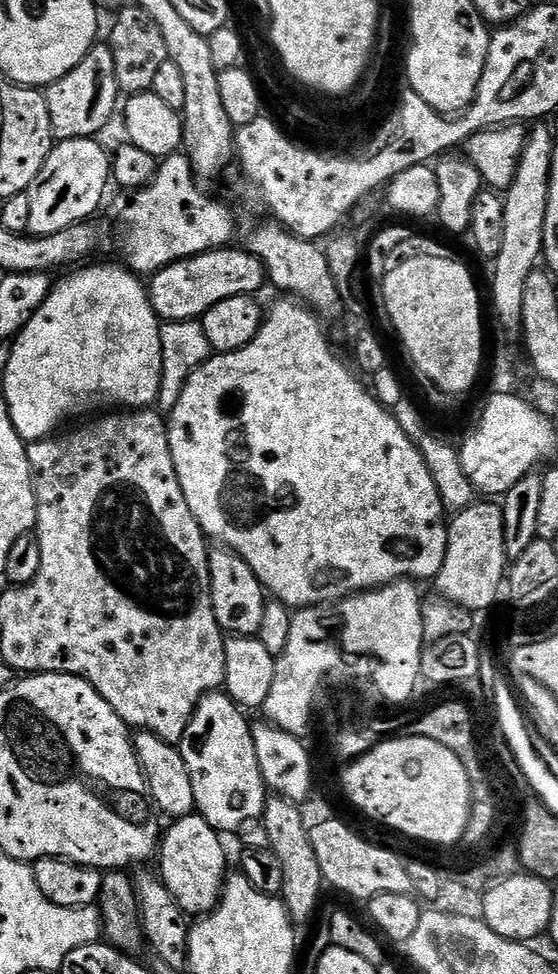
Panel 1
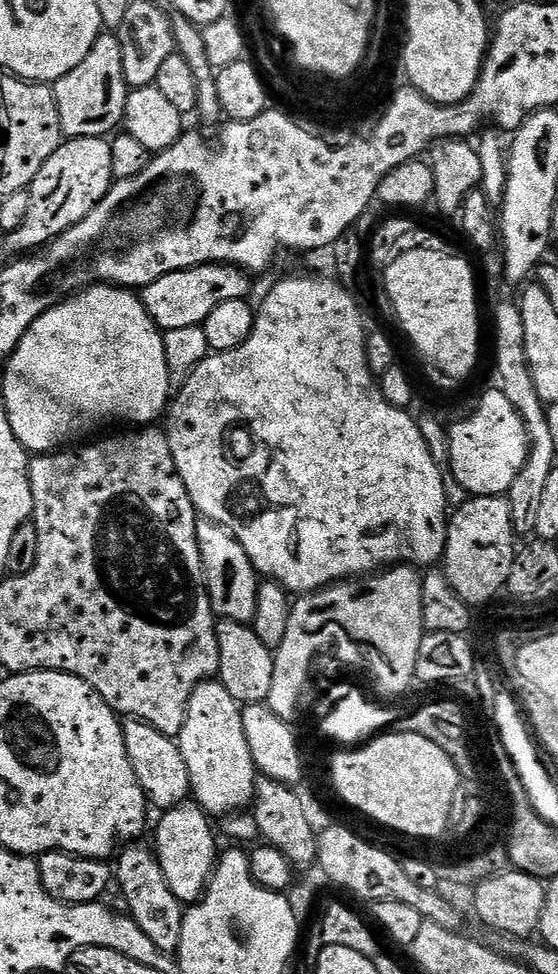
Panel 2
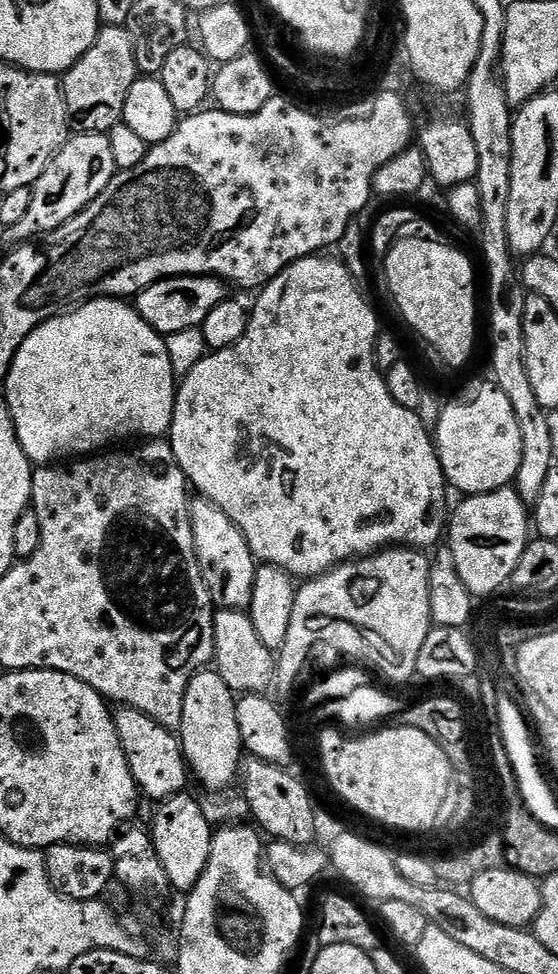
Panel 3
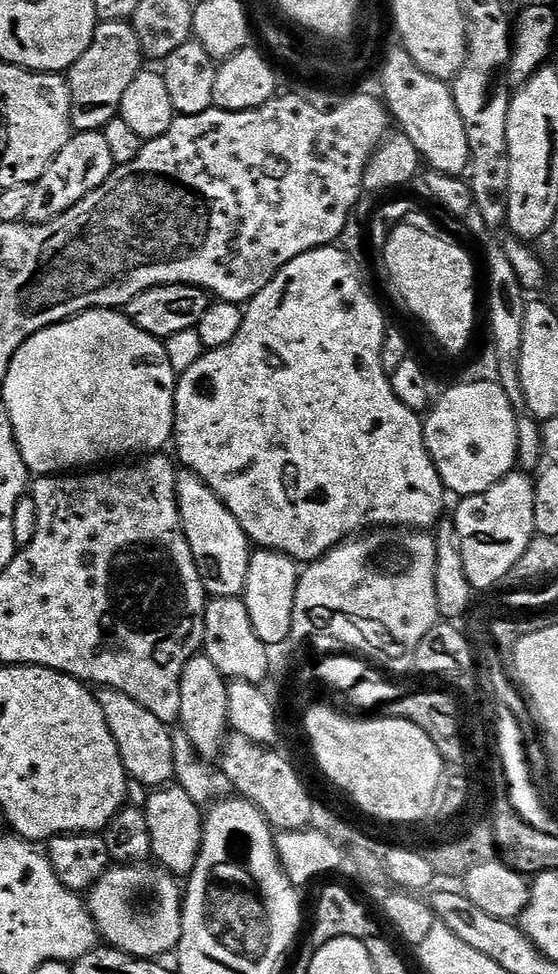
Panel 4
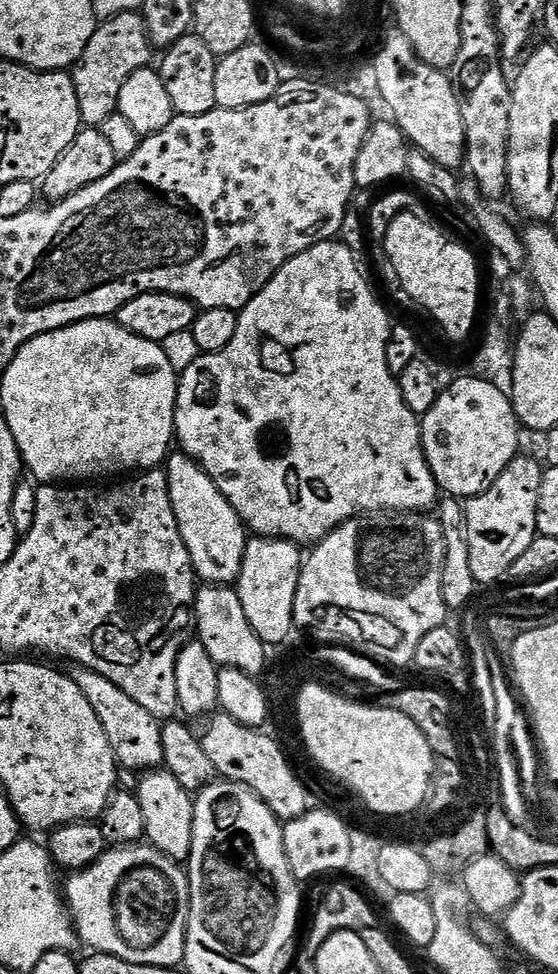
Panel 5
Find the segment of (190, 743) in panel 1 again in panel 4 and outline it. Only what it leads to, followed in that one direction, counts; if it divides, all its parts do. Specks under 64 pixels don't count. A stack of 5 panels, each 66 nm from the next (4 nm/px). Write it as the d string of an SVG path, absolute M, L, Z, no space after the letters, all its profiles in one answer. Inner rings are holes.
M206 655L195 656L186 662L180 679L182 706L180 707L179 727L193 743L194 750L205 761L212 762L219 757L224 741L230 732L228 723L228 686L218 666L210 662Z

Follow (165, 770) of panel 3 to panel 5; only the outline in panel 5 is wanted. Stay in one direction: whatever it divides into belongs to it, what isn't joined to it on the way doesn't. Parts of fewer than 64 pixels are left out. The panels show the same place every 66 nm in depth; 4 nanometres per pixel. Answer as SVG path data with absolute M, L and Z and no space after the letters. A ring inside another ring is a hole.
M77 667L71 673L72 681L86 694L86 702L94 706L94 714L98 714L98 722L102 722L102 730L106 730L106 738L116 755L117 765L121 769L129 768L135 774L143 774L159 769L164 763L162 746L162 721L150 710L138 706L126 690L118 690L110 678L102 678L89 668Z

